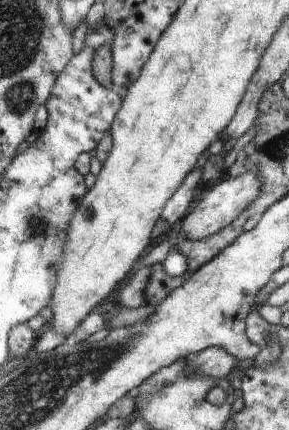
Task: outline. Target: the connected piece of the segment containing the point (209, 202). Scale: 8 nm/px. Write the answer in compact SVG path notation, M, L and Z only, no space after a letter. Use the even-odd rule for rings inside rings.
M255 172L242 174L241 177L230 177L214 187L206 197L204 197L195 209L189 213L180 228L188 238L193 241L203 241L208 237L221 233L227 226L236 222L242 216L242 213L249 209L249 206L261 195L263 180Z

